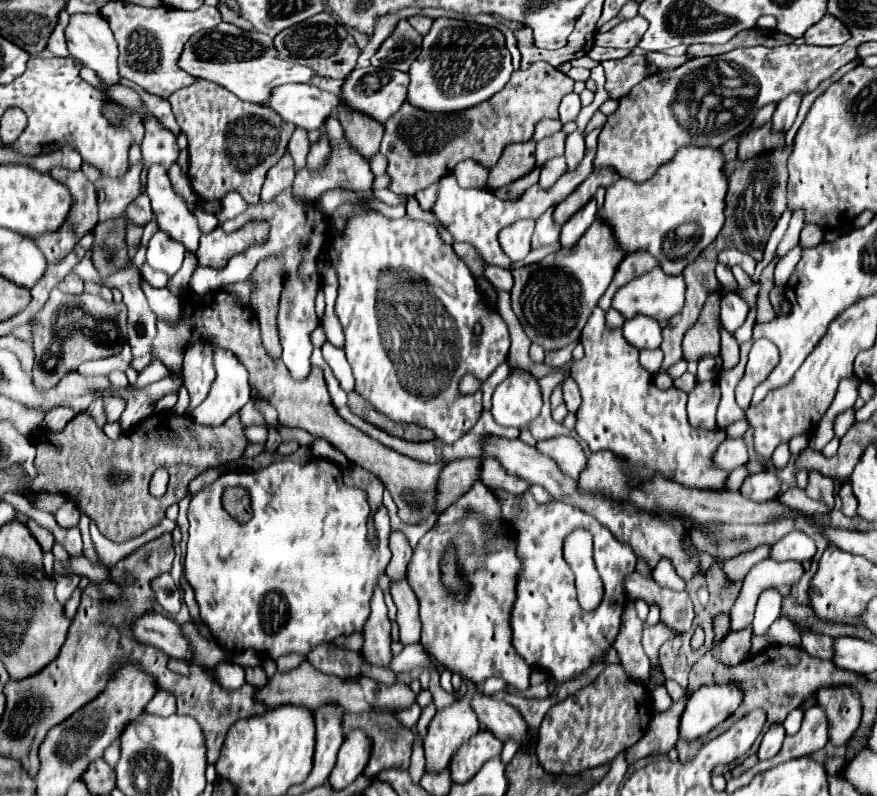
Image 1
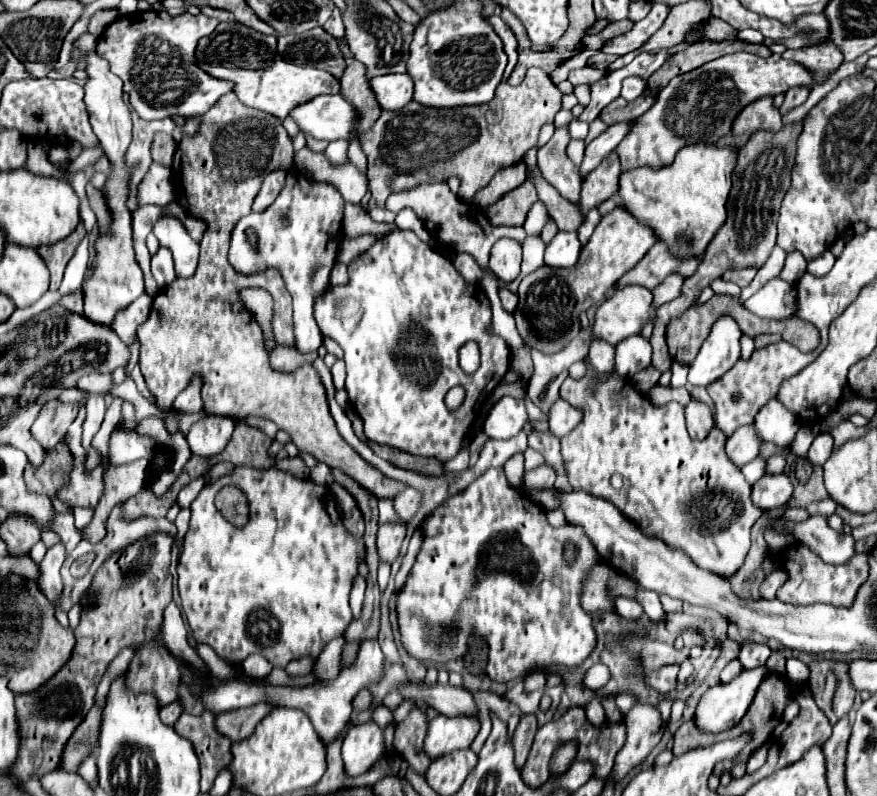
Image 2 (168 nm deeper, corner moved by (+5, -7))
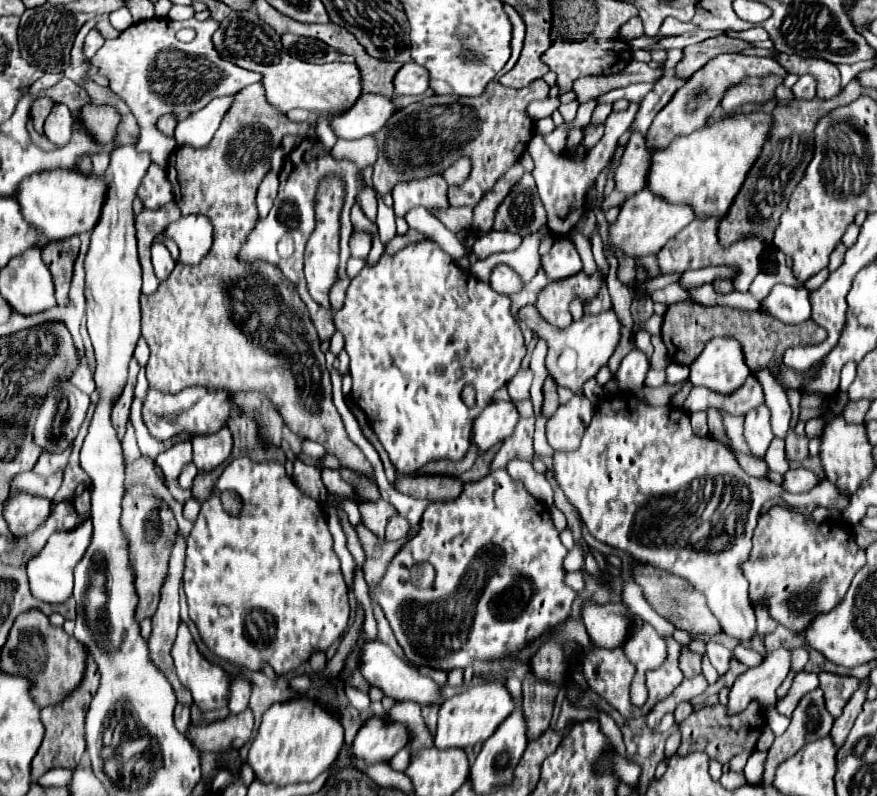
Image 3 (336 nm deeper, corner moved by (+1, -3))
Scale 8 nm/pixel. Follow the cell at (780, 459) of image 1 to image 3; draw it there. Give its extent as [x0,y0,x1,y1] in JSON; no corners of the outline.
[754,368,792,438]

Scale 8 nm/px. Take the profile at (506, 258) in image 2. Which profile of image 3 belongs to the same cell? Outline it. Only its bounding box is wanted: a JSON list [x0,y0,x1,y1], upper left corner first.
[490,264,524,294]

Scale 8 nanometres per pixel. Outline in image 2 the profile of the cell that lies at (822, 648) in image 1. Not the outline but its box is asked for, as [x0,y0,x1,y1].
[808,660,856,724]

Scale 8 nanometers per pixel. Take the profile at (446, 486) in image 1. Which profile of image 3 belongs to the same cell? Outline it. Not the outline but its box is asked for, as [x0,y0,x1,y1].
[360,500,398,542]

